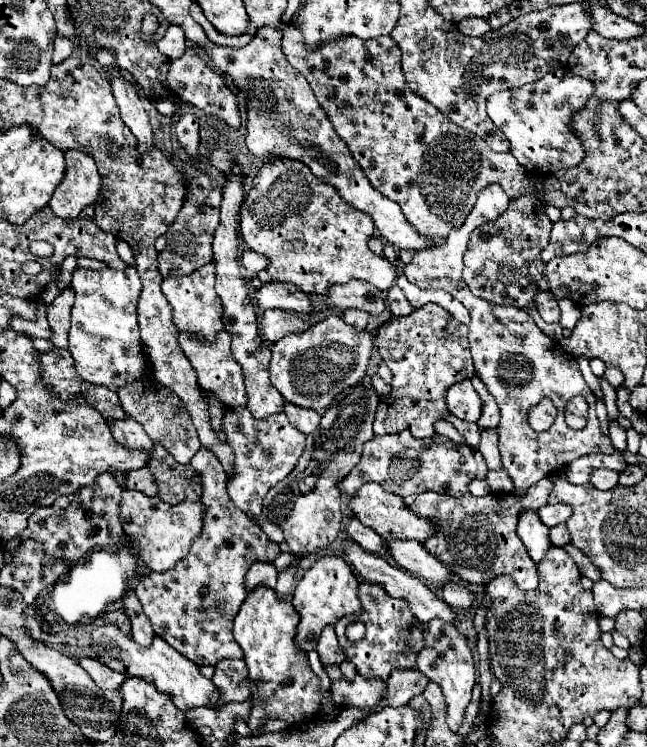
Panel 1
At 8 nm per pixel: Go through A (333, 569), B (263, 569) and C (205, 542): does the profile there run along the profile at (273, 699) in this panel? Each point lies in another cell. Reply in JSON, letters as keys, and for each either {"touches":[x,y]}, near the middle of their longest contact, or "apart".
{"A":{"touches":[297,628]},"B":{"touches":[261,584]},"C":{"touches":[232,627]}}

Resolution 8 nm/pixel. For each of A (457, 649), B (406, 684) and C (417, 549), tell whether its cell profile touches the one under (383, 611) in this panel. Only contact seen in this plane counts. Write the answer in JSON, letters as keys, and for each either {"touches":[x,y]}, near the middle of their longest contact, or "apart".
{"A":{"touches":[423,644]},"B":{"touches":[400,669]},"C":"apart"}

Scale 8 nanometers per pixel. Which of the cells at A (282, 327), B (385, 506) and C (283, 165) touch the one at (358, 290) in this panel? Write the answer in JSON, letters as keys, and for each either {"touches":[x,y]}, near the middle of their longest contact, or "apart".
{"A":"apart","B":"apart","C":{"touches":[360,280]}}

